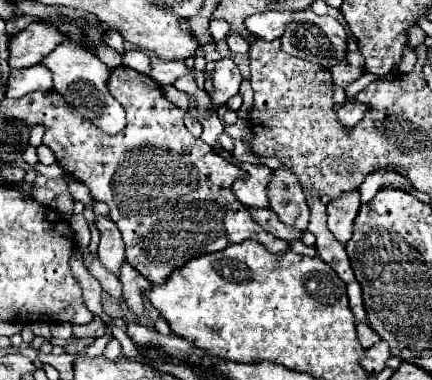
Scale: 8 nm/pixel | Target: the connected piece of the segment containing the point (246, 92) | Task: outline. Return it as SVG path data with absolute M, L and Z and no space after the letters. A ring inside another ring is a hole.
M249 80L242 81L239 94L243 98L243 104L238 115L240 115L240 119L248 119L248 111L251 111L253 107L253 90Z

